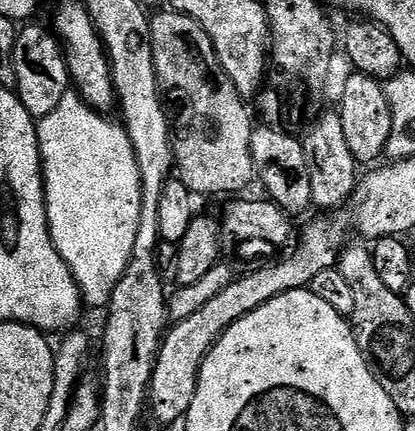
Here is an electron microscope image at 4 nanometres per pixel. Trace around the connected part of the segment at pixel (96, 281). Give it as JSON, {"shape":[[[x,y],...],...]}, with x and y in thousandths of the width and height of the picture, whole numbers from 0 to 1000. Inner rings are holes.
{"shape":[[[166,218],[154,225],[142,248],[123,260],[118,269],[94,281],[92,304],[96,309],[96,357],[111,367],[111,390],[120,401],[120,434],[116,448],[116,527],[125,543],[125,559],[135,564],[135,578],[145,596],[159,608],[159,617],[173,629],[173,643],[193,664],[193,684],[200,703],[222,715],[258,717],[270,698],[280,666],[292,645],[308,631],[308,613],[318,592],[328,585],[328,561],[337,555],[337,508],[347,503],[347,413],[337,406],[337,387],[323,357],[323,339],[313,329],[296,285],[258,278],[248,258],[234,258],[217,244],[202,239],[190,220]]]}

